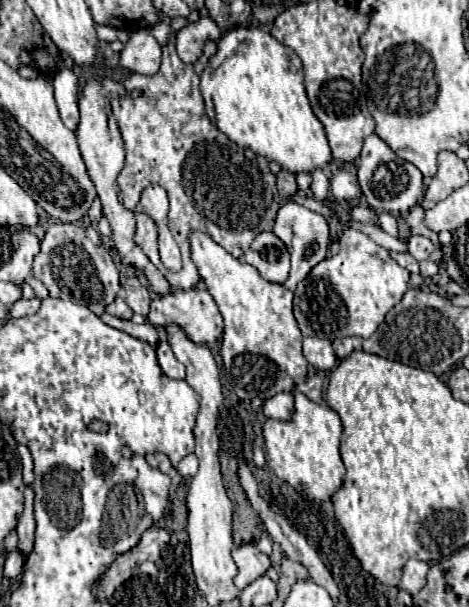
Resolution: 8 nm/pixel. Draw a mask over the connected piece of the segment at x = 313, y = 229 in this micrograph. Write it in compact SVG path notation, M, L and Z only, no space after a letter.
M284 203L278 211L278 217L276 217L276 225L274 225L274 235L284 241L290 257L292 257L292 269L290 269L290 275L286 279L286 287L288 289L296 289L296 285L310 273L310 269L314 265L318 265L322 259L328 257L328 245L330 245L330 233L328 233L328 223L322 215L318 215L316 211L310 211L306 209L304 205L298 205L298 203Z

